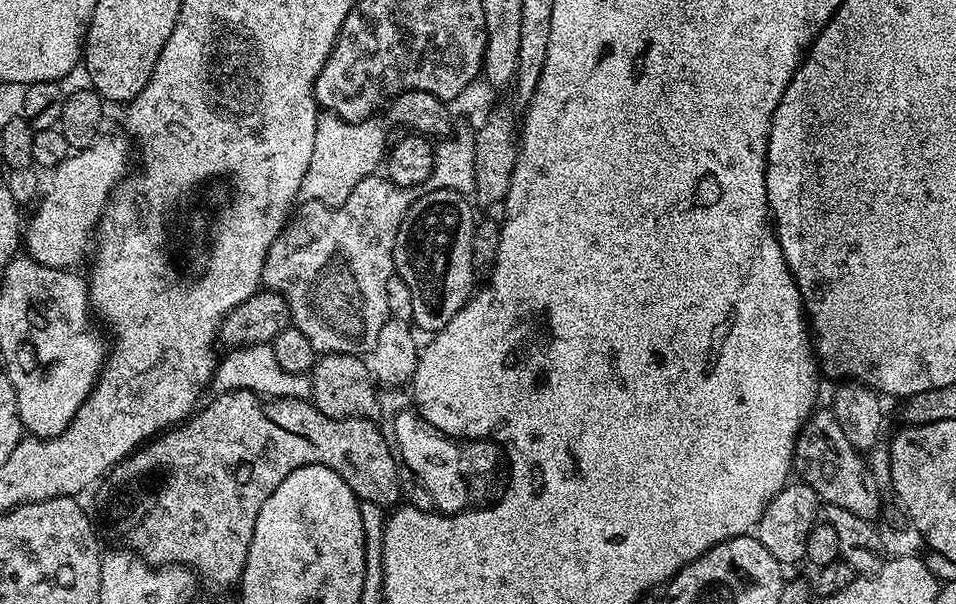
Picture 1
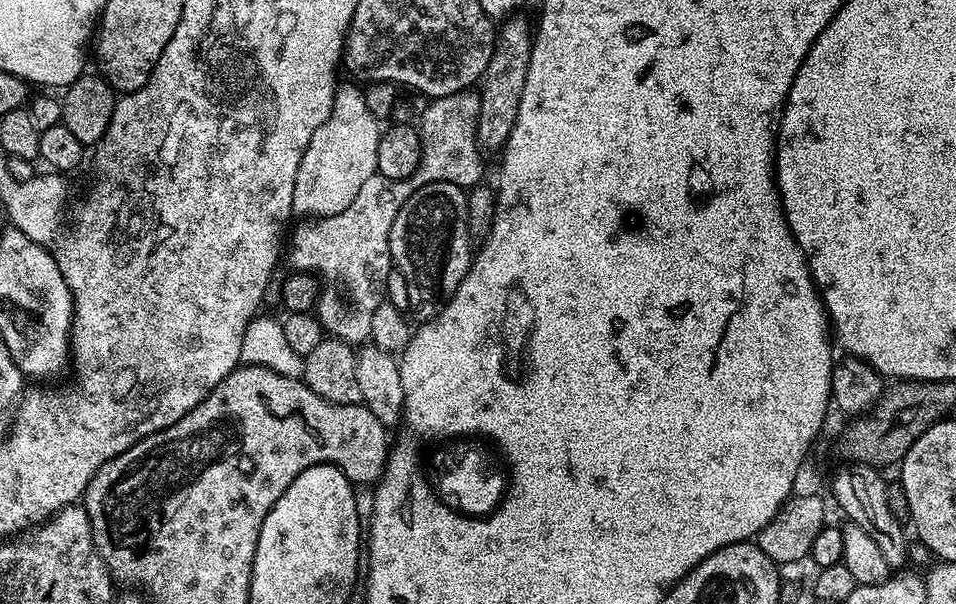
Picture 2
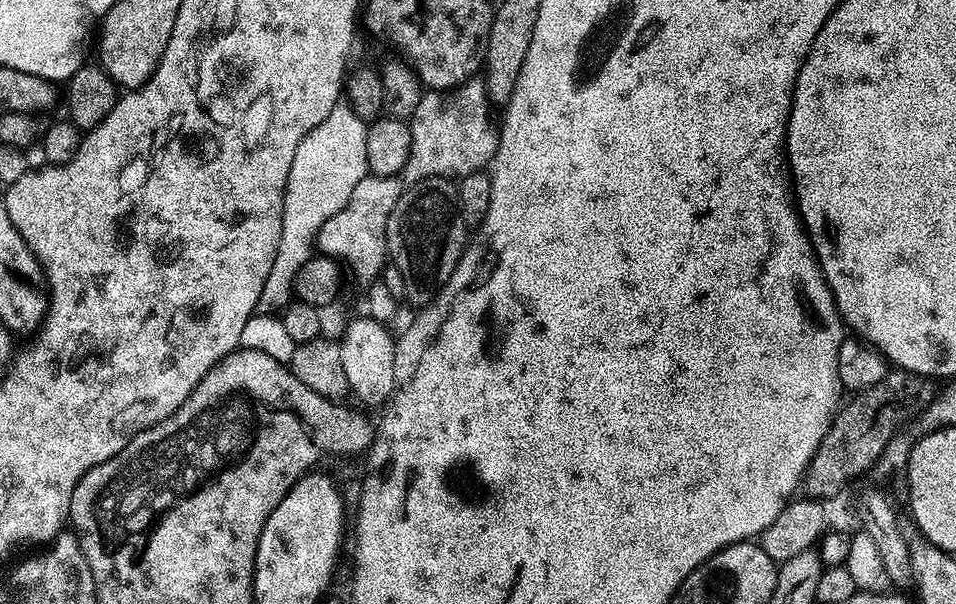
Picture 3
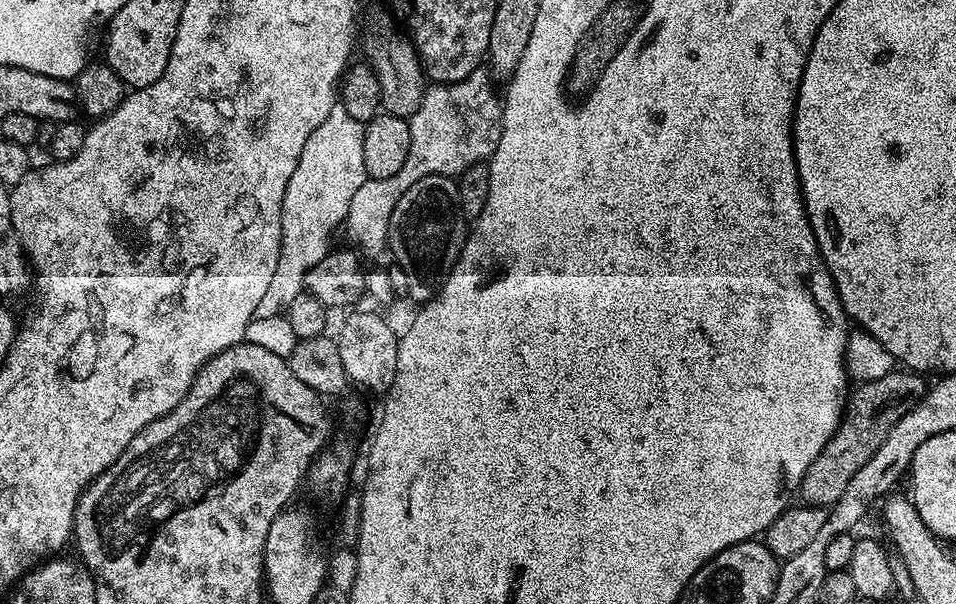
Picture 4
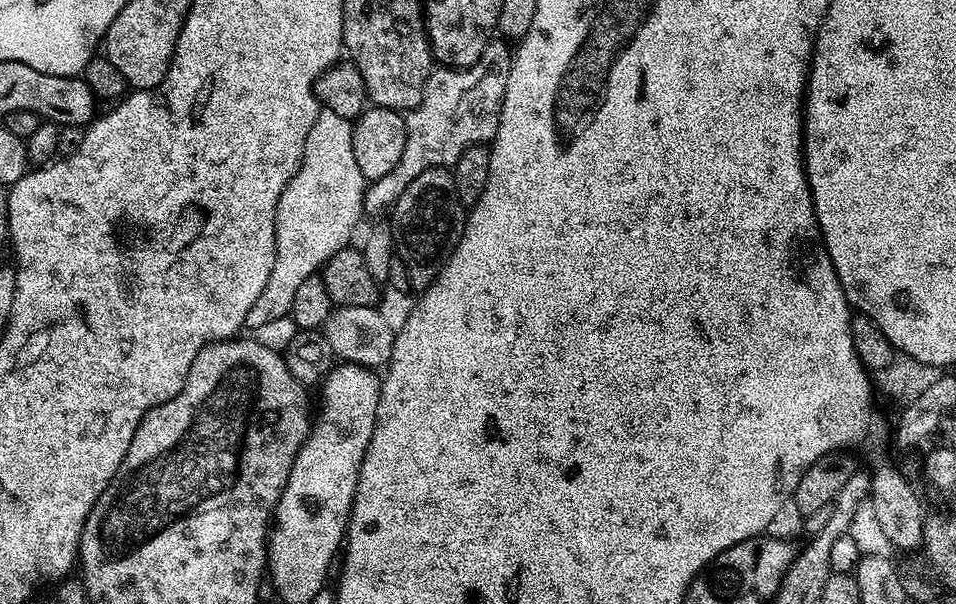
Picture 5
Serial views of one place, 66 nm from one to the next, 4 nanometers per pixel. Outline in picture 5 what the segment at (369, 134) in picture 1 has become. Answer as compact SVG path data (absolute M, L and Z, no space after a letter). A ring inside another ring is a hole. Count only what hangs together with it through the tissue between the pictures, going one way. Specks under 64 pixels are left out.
M321 107L306 138L304 162L278 198L274 270L270 270L270 278L266 278L262 294L258 294L258 302L254 302L250 314L246 314L245 329L255 330L274 318L289 315L294 306L294 294L298 294L302 282L317 275L328 260L351 241L348 239L356 223L365 215L366 181L354 159L352 125L353 121L342 118L342 114Z

